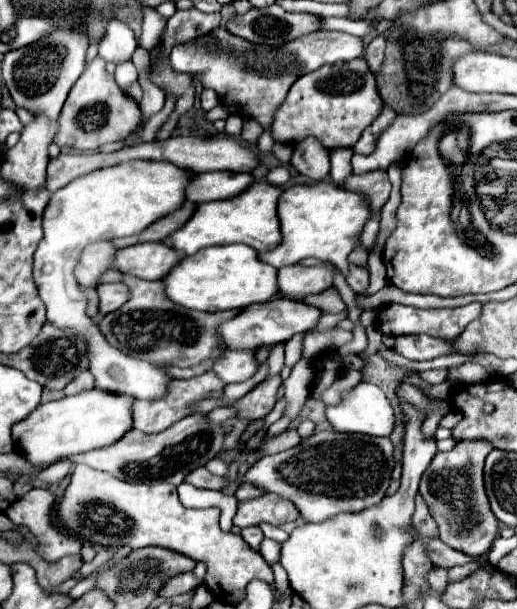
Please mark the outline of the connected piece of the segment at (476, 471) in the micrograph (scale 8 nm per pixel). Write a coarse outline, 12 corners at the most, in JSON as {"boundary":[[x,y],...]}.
{"boundary":[[458,441],[420,481],[438,535],[478,557],[498,519],[482,467],[492,445]]}

